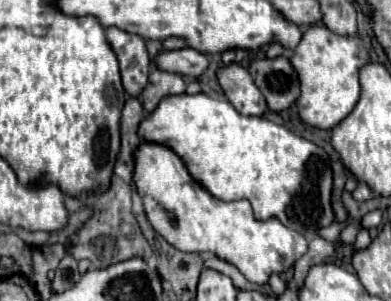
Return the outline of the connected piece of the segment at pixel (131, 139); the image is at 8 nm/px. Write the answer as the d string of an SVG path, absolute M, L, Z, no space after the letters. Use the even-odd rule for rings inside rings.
M130 97L122 109L122 119L120 119L120 131L122 131L122 151L120 151L120 159L126 161L128 165L134 165L132 159L132 151L136 149L136 145L140 145L140 137L138 137L138 125L144 119L144 109L140 99Z

